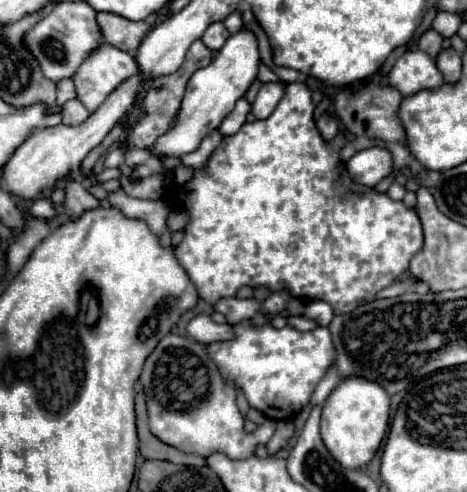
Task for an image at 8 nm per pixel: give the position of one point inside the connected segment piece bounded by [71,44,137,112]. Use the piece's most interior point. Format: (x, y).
(105, 68)

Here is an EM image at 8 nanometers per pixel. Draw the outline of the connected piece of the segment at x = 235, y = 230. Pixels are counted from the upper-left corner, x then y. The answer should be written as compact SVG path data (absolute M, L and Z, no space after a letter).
M293 82L287 84L285 96L277 104L275 112L265 118L265 120L255 120L255 122L245 122L241 130L233 136L225 136L221 146L213 152L213 156L207 162L205 170L195 170L195 176L189 184L185 184L179 192L179 200L183 200L187 214L191 216L191 222L185 226L185 238L177 246L175 254L181 266L187 270L191 282L197 286L199 296L207 304L215 304L219 298L229 298L235 296L241 286L267 286L271 292L289 288L289 292L297 298L307 298L307 300L323 300L331 304L335 314L345 314L345 310L353 310L353 306L359 306L363 300L373 300L379 290L385 286L393 284L407 268L409 268L409 258L421 250L423 242L423 230L421 222L417 218L417 212L413 208L407 208L403 202L391 200L387 194L379 194L373 188L367 186L357 186L351 182L351 178L345 174L345 166L339 158L339 150L343 148L345 138L337 136L331 142L325 142L321 134L317 132L317 126L313 122L313 102L311 102L311 92L305 84Z

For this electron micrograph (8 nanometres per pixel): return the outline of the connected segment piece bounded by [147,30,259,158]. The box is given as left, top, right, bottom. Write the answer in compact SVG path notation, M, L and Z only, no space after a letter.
M249 30L233 34L207 68L199 68L193 72L193 76L187 82L175 124L165 134L161 134L147 150L157 158L181 158L189 152L195 152L201 140L207 134L211 134L211 130L219 128L221 120L233 110L235 102L247 92L247 88L257 76L257 68L259 68L259 48L255 34Z

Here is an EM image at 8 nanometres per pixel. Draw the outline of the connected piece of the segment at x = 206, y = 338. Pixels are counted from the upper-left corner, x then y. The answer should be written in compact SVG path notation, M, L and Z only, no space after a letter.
M199 314L187 324L187 338L193 338L201 344L209 344L233 338L233 330L231 324L217 324L211 320L211 316Z

